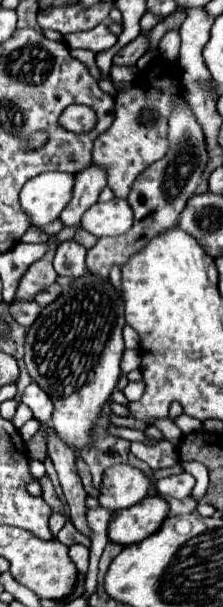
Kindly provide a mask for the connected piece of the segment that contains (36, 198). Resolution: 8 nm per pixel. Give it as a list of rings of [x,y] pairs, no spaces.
[[[49,171],[29,179],[21,189],[21,207],[31,217],[31,225],[43,227],[55,221],[73,197],[75,177],[71,173]]]

